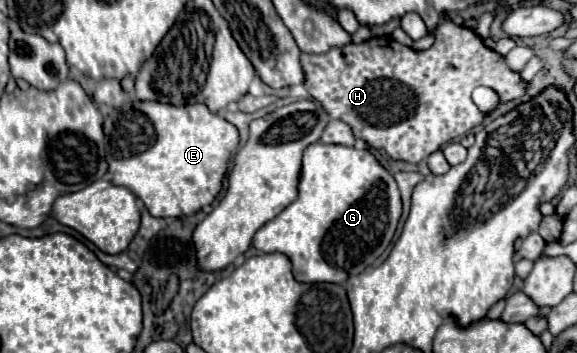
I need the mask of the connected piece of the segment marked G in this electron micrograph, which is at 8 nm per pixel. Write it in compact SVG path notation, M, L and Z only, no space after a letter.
M316 142L312 146L308 146L304 150L304 160L302 160L302 176L304 180L300 180L300 186L298 186L298 198L286 206L276 218L272 218L270 222L266 222L256 234L254 234L254 248L260 250L260 252L282 252L290 258L292 266L294 266L294 276L296 280L300 282L336 282L336 284L342 284L350 278L352 270L354 270L354 276L364 272L368 266L372 266L376 262L376 258L386 250L386 246L390 244L394 232L396 232L396 226L398 226L398 218L402 214L402 202L400 202L400 192L398 192L398 186L392 178L392 174L388 170L384 170L378 160L368 152L368 150L356 150L356 148L350 148L350 146L336 146L336 144L322 144L322 142Z

